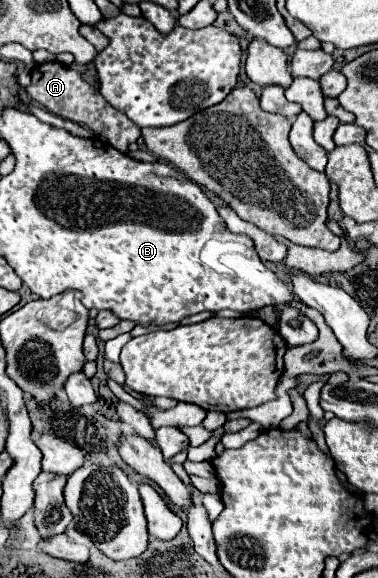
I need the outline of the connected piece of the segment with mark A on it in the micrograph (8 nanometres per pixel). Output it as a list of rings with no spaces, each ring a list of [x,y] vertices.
[[[60,62],[38,64],[32,70],[32,84],[26,88],[26,92],[52,114],[72,120],[76,124],[84,124],[90,130],[94,130],[96,134],[104,136],[108,140],[108,144],[114,146],[116,150],[120,150],[122,154],[128,154],[128,146],[132,142],[136,142],[140,136],[140,128],[134,126],[122,112],[112,108],[102,98],[102,94],[98,92],[98,88],[94,84],[90,84],[80,72],[74,72]]]

